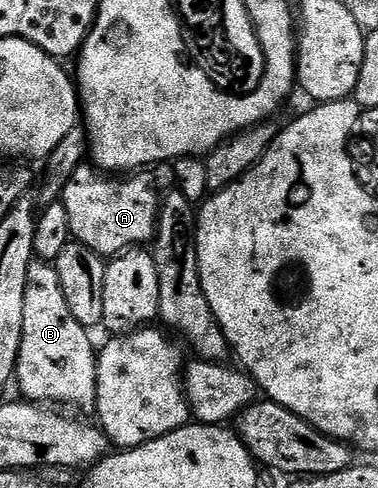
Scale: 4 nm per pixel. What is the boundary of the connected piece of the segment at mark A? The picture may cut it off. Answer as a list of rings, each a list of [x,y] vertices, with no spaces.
[[[83,163],[68,179],[68,187],[64,187],[61,198],[68,211],[71,238],[96,251],[103,259],[113,259],[127,249],[153,242],[162,192],[173,190],[175,185],[174,171],[170,167],[154,167],[137,175],[107,175],[93,164]]]

